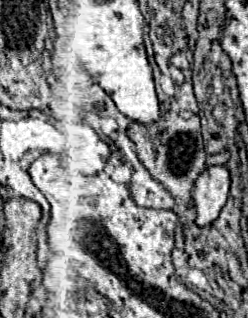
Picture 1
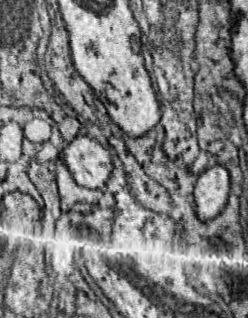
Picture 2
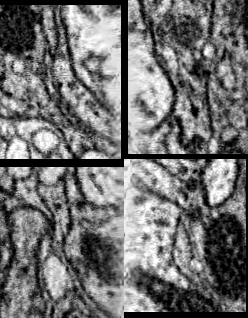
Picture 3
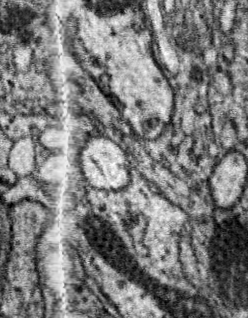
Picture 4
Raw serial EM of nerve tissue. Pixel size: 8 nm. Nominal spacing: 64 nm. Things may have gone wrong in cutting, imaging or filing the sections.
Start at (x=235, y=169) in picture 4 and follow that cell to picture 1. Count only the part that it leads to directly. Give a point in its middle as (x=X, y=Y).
(x=211, y=190)

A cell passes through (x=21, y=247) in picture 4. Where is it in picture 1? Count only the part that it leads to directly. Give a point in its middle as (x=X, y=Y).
(x=20, y=294)

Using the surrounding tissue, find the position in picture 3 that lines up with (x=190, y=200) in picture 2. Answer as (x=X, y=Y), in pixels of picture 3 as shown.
(x=194, y=188)

